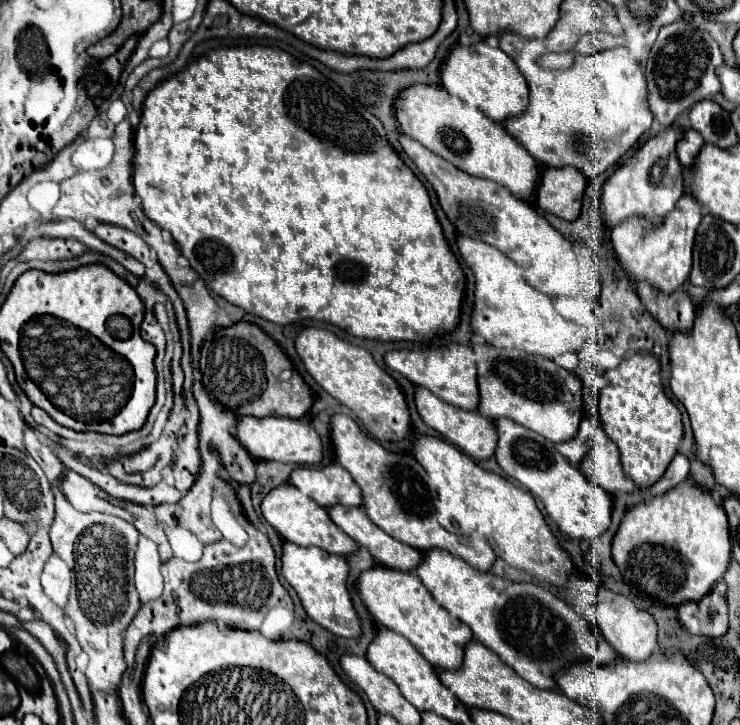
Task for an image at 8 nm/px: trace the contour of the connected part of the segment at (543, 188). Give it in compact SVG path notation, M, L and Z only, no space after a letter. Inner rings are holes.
M546 168L538 186L538 208L562 220L576 220L586 192L586 178L576 168Z

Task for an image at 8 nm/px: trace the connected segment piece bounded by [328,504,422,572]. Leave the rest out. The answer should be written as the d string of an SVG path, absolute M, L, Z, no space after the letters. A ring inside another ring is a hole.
M336 504L336 506L330 506L330 508L328 508L328 516L330 516L330 520L332 520L342 532L346 532L358 546L366 548L378 564L382 564L382 566L386 566L386 568L402 570L402 572L414 572L416 566L420 564L420 556L422 556L422 554L420 554L416 548L406 546L406 544L402 544L402 542L390 538L386 532L382 532L378 526L374 526L374 524L368 520L368 516L366 516L366 512L364 512L362 506L338 506L338 504Z

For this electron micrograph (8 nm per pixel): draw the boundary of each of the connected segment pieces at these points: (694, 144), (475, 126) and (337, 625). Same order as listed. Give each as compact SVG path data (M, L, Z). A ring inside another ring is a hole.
M692 128L682 130L682 138L676 144L676 156L678 156L680 164L684 168L690 168L702 146L704 146L704 140L702 140L702 136L698 136L698 132L694 132Z
M412 84L404 88L394 102L394 116L402 134L418 140L422 146L452 162L460 170L494 180L522 200L534 192L538 164L522 148L522 144L518 144L502 124L490 120L478 108L470 108L462 100L450 96L442 86Z
M284 542L284 546L282 546L282 576L296 590L306 614L316 624L334 632L336 636L356 638L360 634L360 622L358 622L356 610L354 610L348 590L346 590L348 564L346 564L344 556L328 554L316 546L302 548L292 542Z

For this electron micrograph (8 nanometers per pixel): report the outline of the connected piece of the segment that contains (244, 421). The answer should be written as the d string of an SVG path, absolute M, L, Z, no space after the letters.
M244 416L238 420L236 438L256 460L274 460L274 462L284 462L284 464L312 466L312 464L318 464L322 458L322 444L320 444L320 436L316 434L316 430L310 424L292 420L292 418Z

